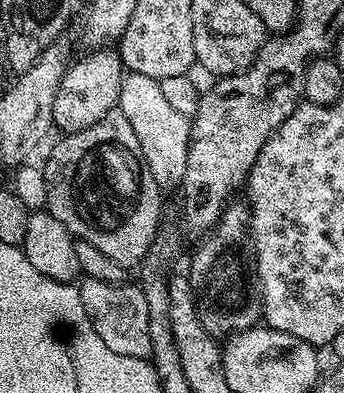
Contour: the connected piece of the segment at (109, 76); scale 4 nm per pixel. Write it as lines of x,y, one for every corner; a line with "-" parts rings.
111,47
96,48
76,65
74,62
61,79
61,87
57,87
57,99
53,99
51,120
54,128
66,135
85,131
85,127
93,127
97,119
105,119
105,115
118,106
124,76
123,60

